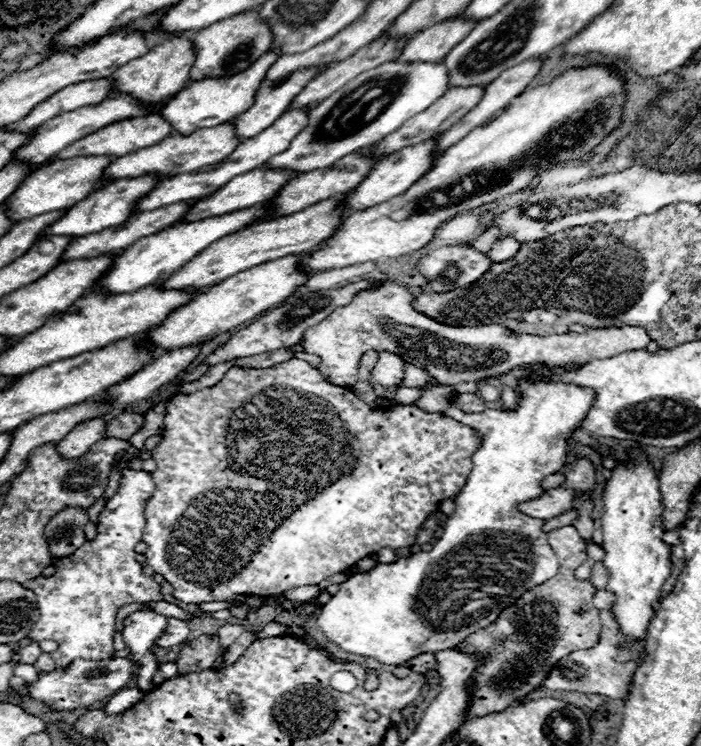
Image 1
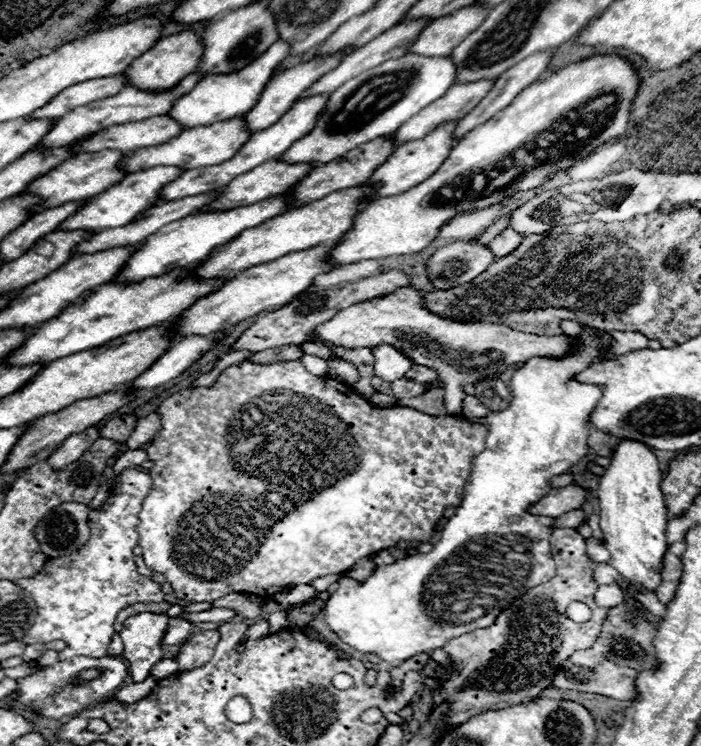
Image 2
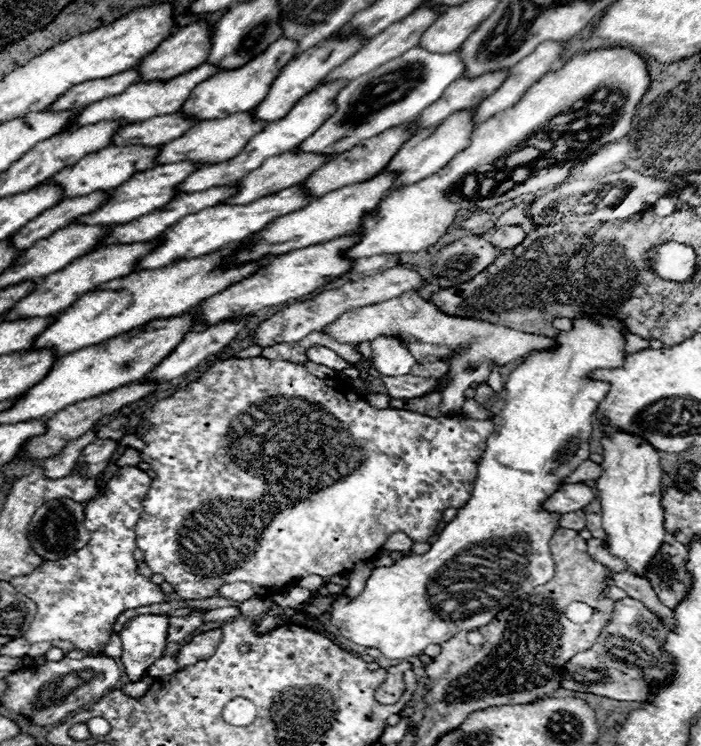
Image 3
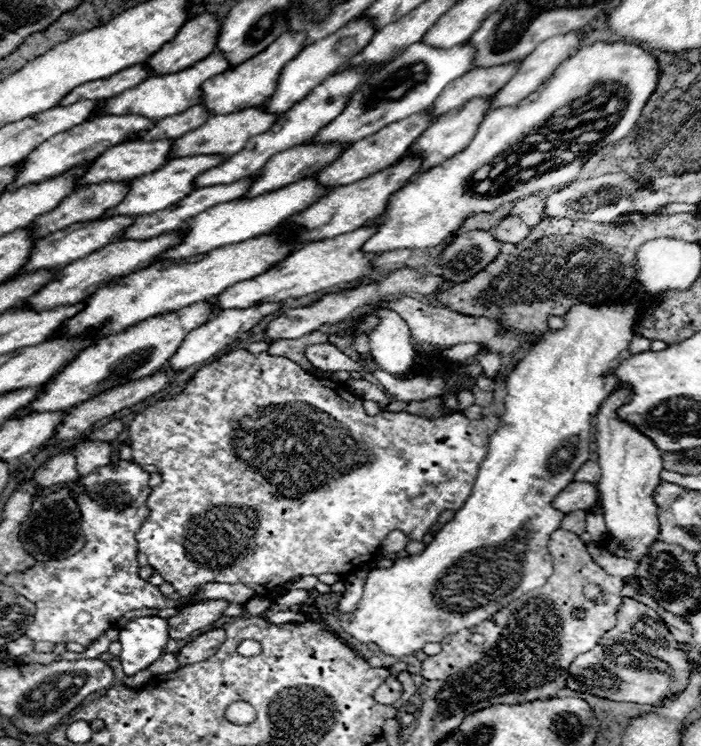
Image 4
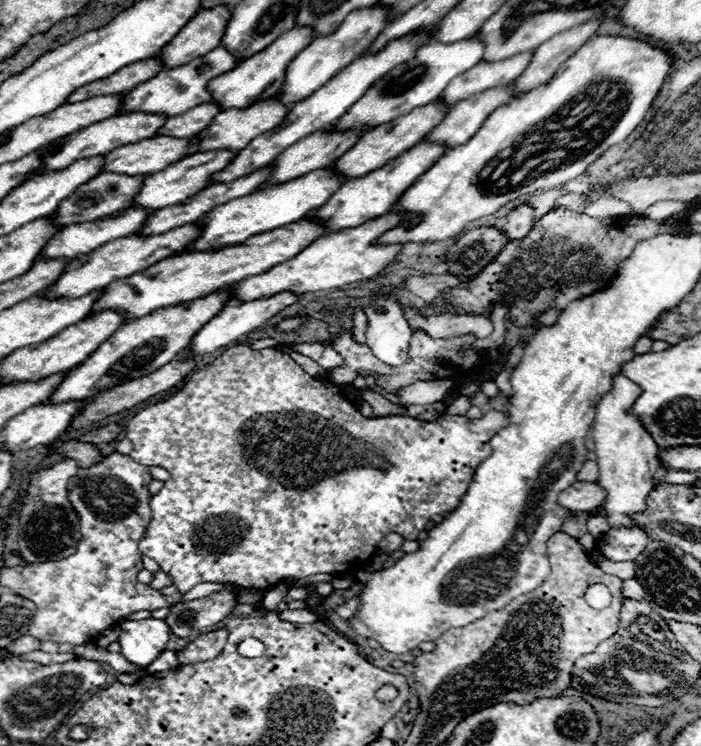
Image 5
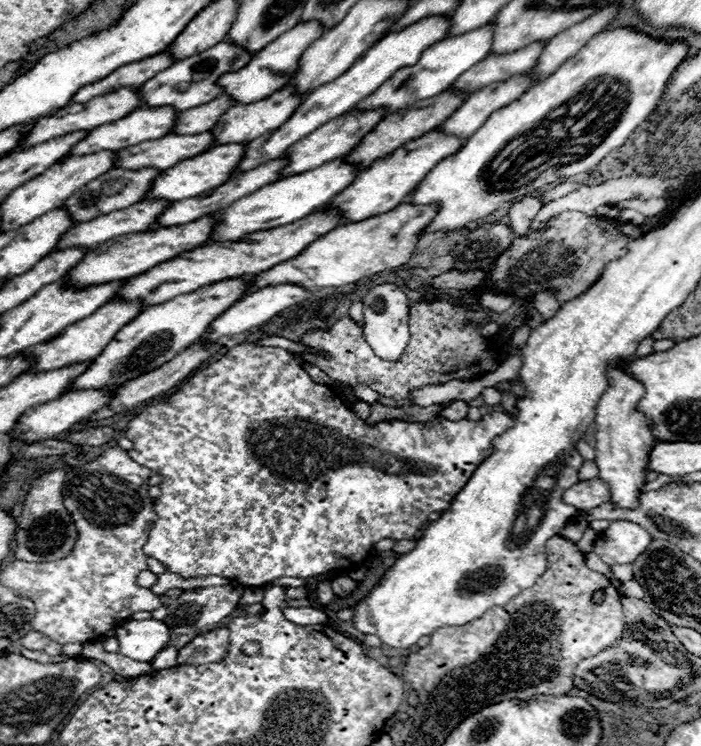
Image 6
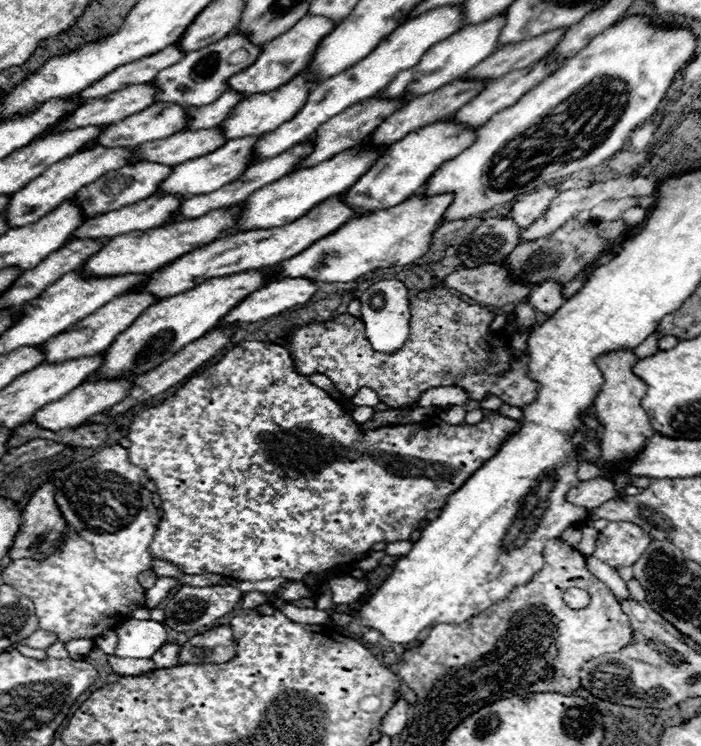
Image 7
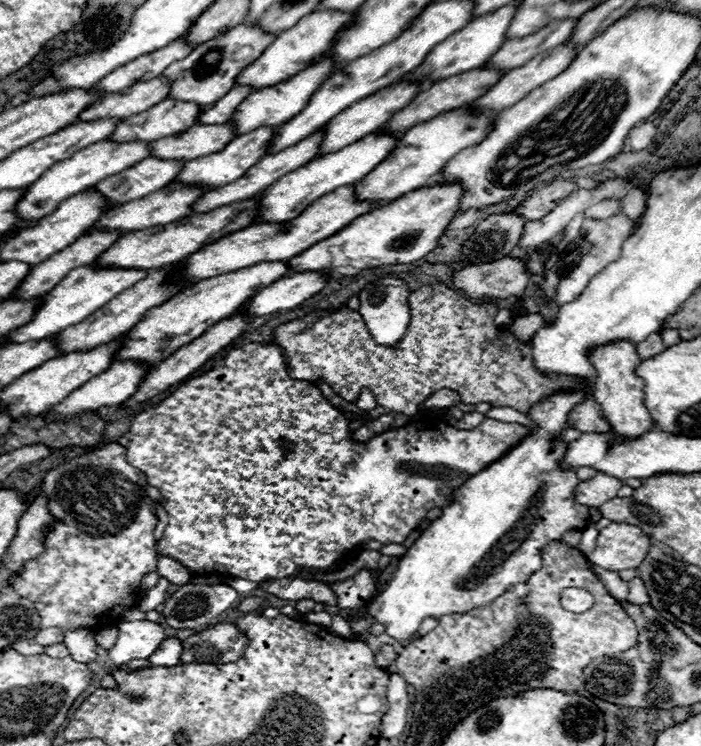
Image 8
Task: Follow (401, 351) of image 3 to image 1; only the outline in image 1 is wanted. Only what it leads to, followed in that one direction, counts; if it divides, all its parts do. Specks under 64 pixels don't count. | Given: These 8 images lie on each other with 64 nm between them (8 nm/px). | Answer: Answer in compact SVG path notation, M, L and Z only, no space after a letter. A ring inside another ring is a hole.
M380 352L380 358L376 366L372 368L370 386L382 386L382 388L394 388L400 384L404 376L404 360L390 352Z

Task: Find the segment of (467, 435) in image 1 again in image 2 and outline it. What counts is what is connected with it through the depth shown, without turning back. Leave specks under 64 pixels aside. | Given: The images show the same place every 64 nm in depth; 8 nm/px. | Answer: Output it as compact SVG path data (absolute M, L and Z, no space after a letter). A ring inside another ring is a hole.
M300 360L276 362L260 366L252 362L240 362L222 372L218 382L210 388L184 388L178 394L166 398L158 406L162 416L162 428L154 436L154 444L146 448L148 458L154 462L150 478L154 482L146 502L142 506L138 534L140 546L144 548L144 562L154 570L162 572L172 584L176 598L194 602L214 602L232 592L250 592L258 596L276 594L288 586L308 584L316 578L342 574L350 570L356 560L372 556L374 552L394 548L398 542L428 542L434 534L436 522L442 518L446 506L458 506L462 502L464 486L472 472L472 458L484 450L486 428L470 424L454 416L430 416L414 408L394 406L376 408L368 400L360 398L352 386L338 384L328 376L310 374Z

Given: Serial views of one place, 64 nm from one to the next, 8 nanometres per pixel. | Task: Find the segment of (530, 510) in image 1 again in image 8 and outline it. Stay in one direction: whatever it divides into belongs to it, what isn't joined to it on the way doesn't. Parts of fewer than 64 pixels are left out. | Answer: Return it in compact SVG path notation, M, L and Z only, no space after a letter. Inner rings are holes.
M596 474L594 478L580 482L580 486L576 486L574 500L588 508L600 508L604 502L616 498L616 492L620 490L620 486L622 482L618 478Z

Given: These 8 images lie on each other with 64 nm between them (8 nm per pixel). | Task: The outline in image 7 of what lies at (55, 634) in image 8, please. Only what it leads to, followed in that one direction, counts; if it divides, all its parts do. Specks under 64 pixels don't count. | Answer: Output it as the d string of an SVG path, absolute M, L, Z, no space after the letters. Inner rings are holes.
M36 630L34 634L30 634L26 640L22 640L22 644L26 644L26 646L30 646L30 648L48 648L50 644L54 644L56 642L56 638L54 638L54 634L50 634L50 632L44 632L44 630Z

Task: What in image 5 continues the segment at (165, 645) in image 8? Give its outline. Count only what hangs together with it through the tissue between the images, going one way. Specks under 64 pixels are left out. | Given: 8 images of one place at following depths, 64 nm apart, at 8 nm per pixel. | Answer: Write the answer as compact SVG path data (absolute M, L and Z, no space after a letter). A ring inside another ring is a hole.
M164 650L164 652L156 658L156 662L150 664L146 670L148 670L150 674L154 674L154 672L172 670L172 668L176 668L176 666L180 666L178 660L176 660L176 652L174 652L174 650Z

